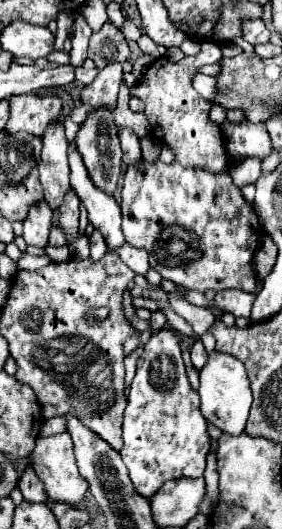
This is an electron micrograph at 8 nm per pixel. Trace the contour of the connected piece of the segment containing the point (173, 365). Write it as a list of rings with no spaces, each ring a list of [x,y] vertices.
[[[171,331],[153,333],[137,361],[123,421],[125,445],[119,451],[137,493],[153,497],[153,493],[171,479],[203,475],[211,437],[207,433],[209,421],[203,417],[199,405],[199,393],[187,379],[179,339]]]

